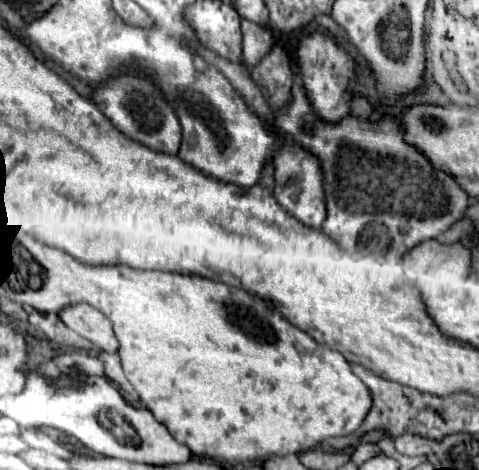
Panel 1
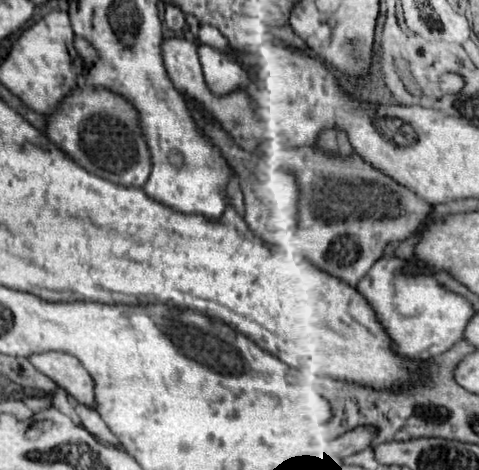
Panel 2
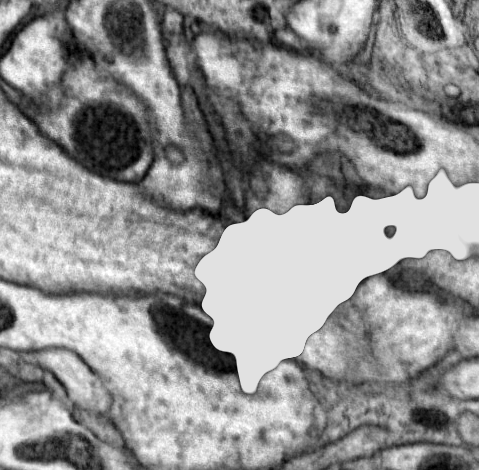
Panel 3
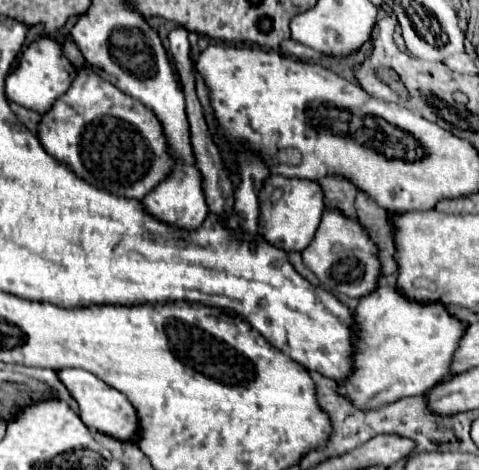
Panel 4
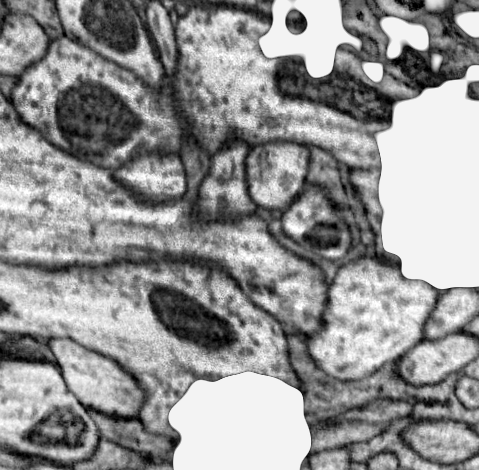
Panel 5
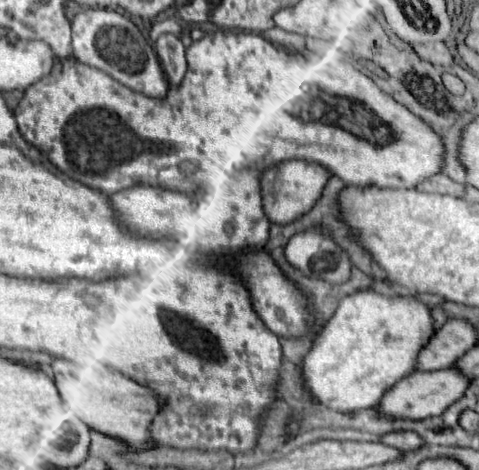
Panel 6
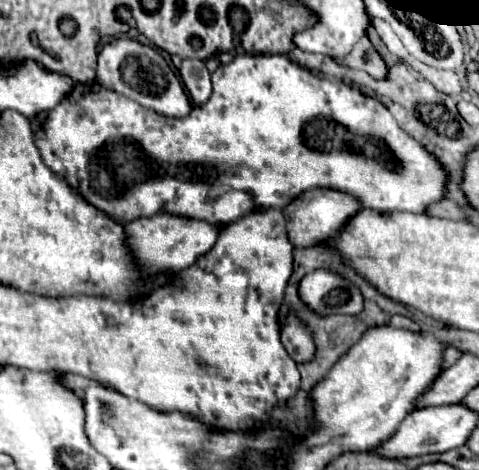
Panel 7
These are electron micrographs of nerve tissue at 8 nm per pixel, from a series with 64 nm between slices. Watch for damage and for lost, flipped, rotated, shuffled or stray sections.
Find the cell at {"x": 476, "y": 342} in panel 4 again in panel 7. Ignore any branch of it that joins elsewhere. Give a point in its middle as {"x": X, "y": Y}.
{"x": 457, "y": 382}

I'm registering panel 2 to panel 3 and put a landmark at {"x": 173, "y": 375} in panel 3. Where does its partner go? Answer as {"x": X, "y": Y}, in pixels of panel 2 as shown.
{"x": 173, "y": 380}

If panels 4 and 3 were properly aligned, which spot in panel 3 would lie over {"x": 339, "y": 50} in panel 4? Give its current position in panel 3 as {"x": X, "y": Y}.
{"x": 332, "y": 40}

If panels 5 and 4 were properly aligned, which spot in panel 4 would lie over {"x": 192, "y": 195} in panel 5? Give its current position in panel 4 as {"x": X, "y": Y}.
{"x": 210, "y": 231}

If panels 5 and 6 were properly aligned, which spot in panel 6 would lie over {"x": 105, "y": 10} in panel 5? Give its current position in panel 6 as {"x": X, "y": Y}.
{"x": 117, "y": 32}

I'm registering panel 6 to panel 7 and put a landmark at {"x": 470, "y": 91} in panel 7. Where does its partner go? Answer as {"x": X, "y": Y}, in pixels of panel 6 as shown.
{"x": 451, "y": 62}

